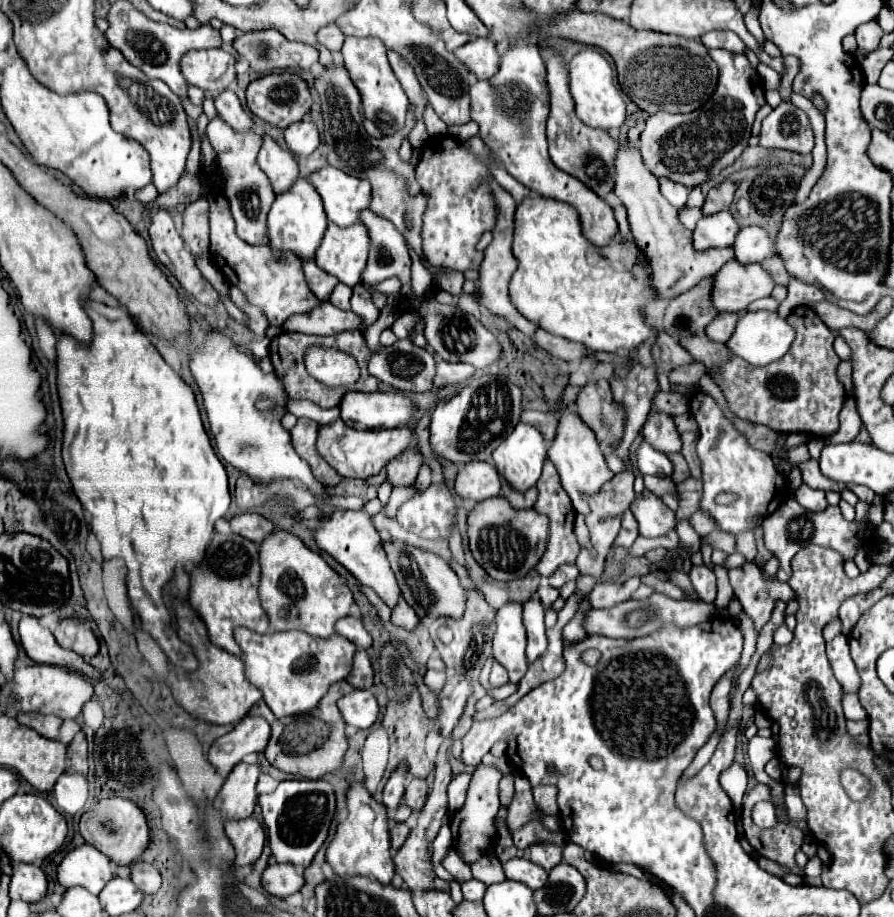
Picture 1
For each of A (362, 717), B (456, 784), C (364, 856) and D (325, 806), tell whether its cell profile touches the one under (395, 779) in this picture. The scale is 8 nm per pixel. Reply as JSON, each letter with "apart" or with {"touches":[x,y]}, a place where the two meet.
{"A":"apart","B":"apart","C":{"touches":[385,806]},"D":"apart"}

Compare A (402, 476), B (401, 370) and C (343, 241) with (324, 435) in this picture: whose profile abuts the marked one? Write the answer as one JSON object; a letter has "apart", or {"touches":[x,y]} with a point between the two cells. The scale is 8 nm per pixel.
{"A":{"touches":[397,455]},"B":"apart","C":"apart"}

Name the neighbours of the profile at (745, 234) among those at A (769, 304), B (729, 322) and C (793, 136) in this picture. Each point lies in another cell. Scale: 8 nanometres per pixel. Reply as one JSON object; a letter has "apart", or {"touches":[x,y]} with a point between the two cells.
{"A":"apart","B":"apart","C":"apart"}

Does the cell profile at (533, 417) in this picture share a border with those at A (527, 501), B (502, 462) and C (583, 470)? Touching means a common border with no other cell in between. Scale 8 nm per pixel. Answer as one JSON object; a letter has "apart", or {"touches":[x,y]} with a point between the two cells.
{"A":"apart","B":{"touches":[537,430]},"C":{"touches":[556,430]}}

